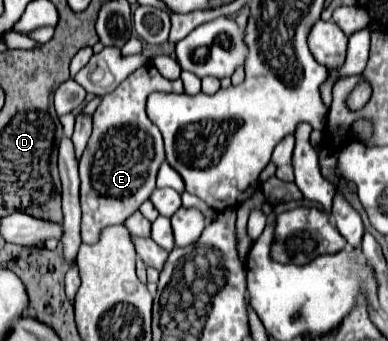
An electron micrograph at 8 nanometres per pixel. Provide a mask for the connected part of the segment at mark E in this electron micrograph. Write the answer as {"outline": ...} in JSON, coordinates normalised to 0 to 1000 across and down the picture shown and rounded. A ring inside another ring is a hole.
{"outline":[[[374,191],[332,220],[296,267],[265,279],[240,331],[240,390],[204,478],[214,713],[245,713],[255,677],[276,660],[317,654],[399,554],[405,490],[425,472],[425,443],[415,384],[374,331],[374,296],[394,267],[474,273],[472,240],[436,238],[399,196]]]}

